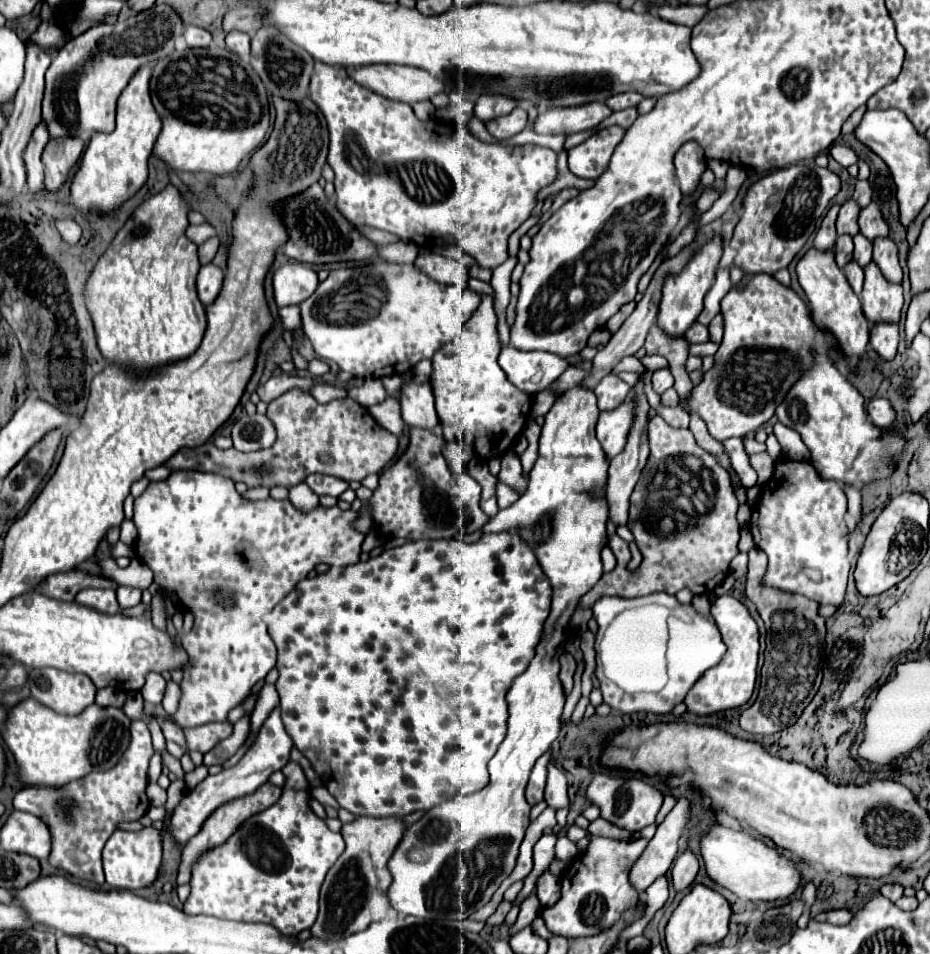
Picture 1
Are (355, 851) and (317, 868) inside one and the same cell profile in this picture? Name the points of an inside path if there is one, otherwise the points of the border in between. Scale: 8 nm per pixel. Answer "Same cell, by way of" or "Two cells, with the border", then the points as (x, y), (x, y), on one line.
Two cells, with the border (310, 929), (318, 917), (320, 890), (325, 877), (346, 847), (340, 832)

